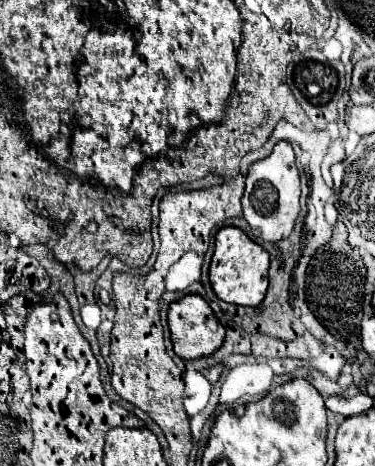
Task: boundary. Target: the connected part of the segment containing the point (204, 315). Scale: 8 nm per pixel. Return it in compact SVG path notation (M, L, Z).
M184 295L182 299L172 301L168 309L168 325L170 325L174 353L182 359L198 359L214 353L222 345L226 335L224 325L216 319L214 311L200 295Z

